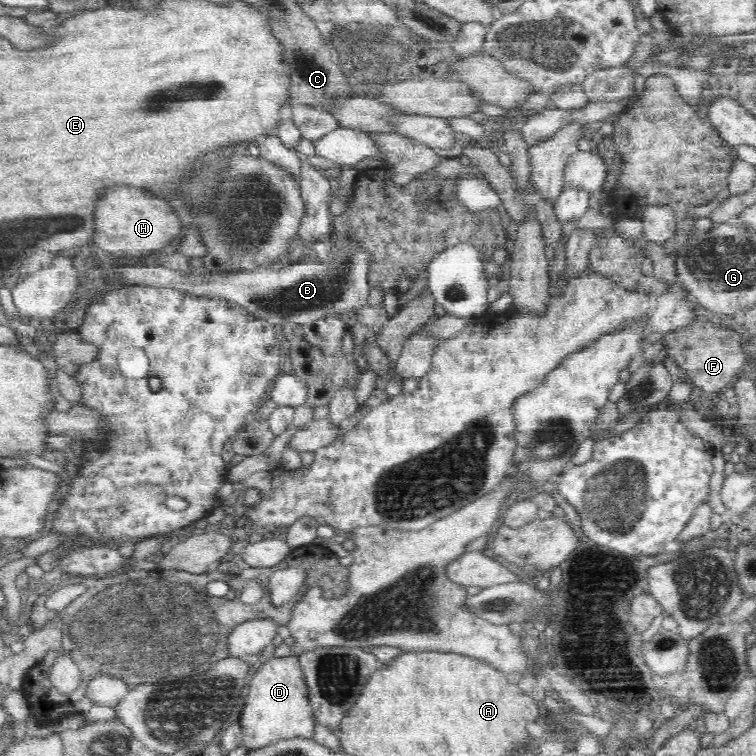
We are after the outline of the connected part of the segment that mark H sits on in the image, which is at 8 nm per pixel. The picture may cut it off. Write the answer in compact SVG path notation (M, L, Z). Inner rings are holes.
M120 186L102 198L102 206L98 206L98 222L94 222L94 226L98 228L93 236L93 247L109 259L114 259L118 254L122 257L150 254L158 248L172 246L172 240L180 234L180 220L168 208L168 204L160 198L154 198L154 194L146 190L134 190L132 186Z

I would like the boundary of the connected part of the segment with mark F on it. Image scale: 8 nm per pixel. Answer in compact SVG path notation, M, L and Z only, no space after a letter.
M698 316L693 323L685 327L672 330L661 341L667 350L667 356L687 372L693 384L701 388L707 398L718 396L725 391L732 378L749 362L741 348L743 342L740 335L730 328L712 323L704 316Z

